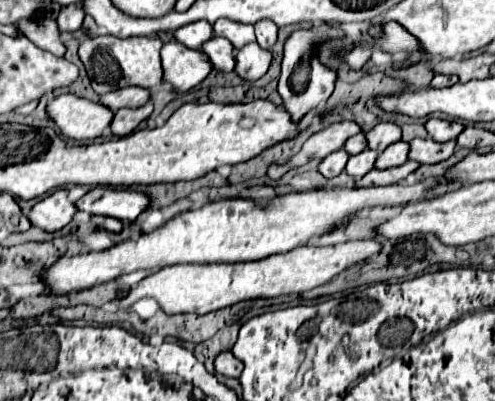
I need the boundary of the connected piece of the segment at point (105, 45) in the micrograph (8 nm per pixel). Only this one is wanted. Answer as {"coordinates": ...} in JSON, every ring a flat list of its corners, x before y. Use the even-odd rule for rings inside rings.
{"coordinates":[[96,36,86,38,80,44,80,60,86,66,88,78,92,82,92,88,96,94,104,96,106,92,126,88,126,86,140,86,140,88,154,88,162,82,162,66,160,66,160,48,162,40,158,38,146,38,146,36,130,36,130,38,118,38,118,36]]}

